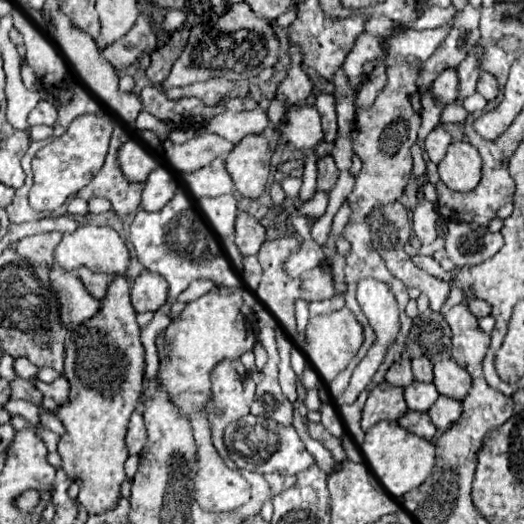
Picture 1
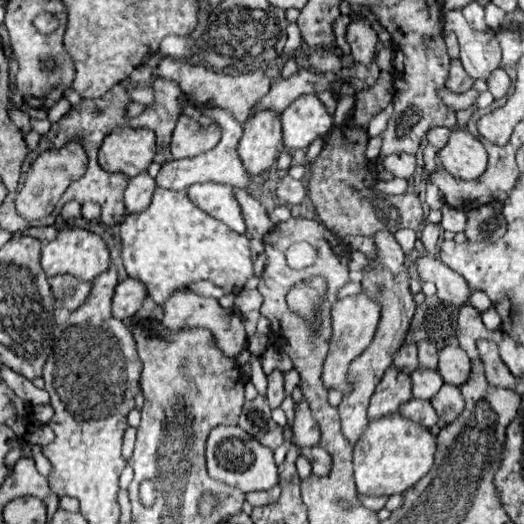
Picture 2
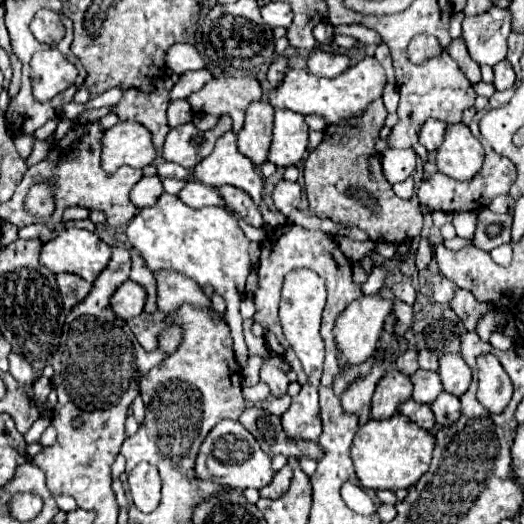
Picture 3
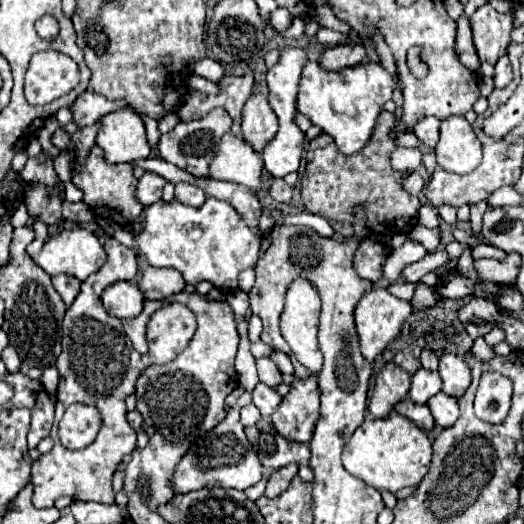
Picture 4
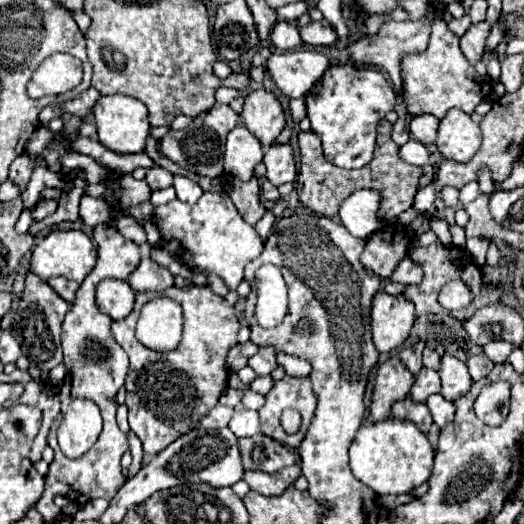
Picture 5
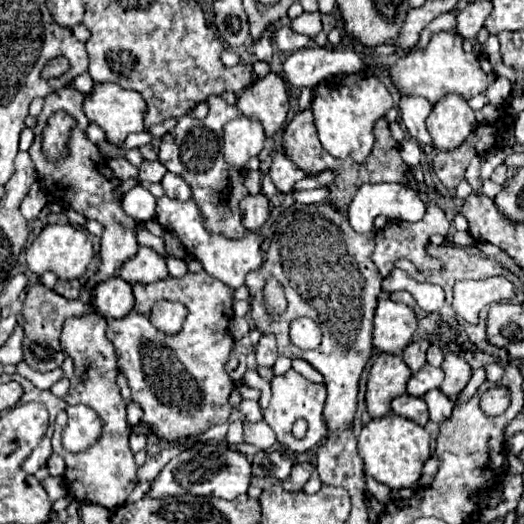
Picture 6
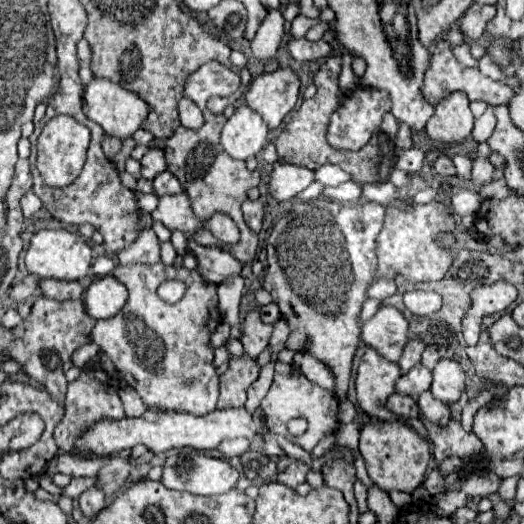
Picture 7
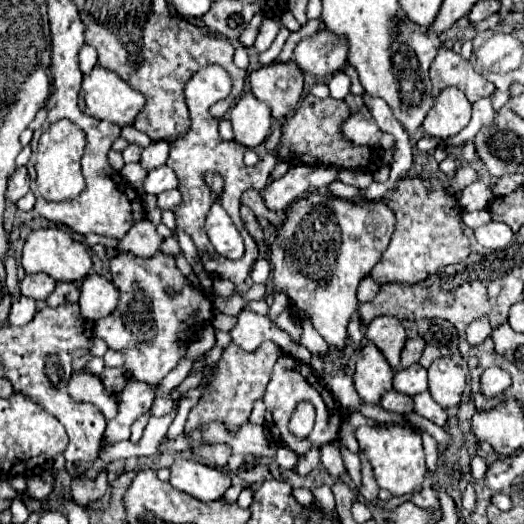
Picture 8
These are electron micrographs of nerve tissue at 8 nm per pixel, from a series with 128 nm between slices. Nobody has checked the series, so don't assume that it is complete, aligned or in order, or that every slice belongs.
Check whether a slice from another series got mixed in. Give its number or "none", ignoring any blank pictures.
none

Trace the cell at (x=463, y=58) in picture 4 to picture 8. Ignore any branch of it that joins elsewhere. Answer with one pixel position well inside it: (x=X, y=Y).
(x=487, y=7)

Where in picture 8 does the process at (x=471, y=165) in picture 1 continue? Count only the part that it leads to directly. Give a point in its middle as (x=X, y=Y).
(x=451, y=113)

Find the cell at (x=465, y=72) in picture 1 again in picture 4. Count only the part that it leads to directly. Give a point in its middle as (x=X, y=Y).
(x=491, y=32)

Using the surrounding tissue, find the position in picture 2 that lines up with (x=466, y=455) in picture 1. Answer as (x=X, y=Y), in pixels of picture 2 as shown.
(x=474, y=449)

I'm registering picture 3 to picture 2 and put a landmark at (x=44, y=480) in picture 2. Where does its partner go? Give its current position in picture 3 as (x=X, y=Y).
(x=41, y=471)

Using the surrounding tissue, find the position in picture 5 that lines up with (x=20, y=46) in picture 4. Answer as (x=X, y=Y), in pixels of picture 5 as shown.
(x=25, y=43)

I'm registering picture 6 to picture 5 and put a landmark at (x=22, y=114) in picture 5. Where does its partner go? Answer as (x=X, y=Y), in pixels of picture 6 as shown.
(x=18, y=109)

